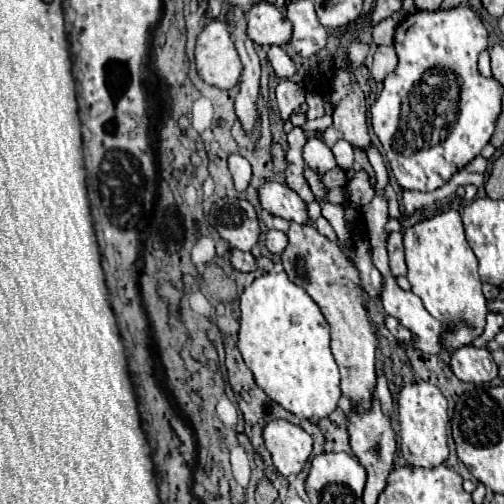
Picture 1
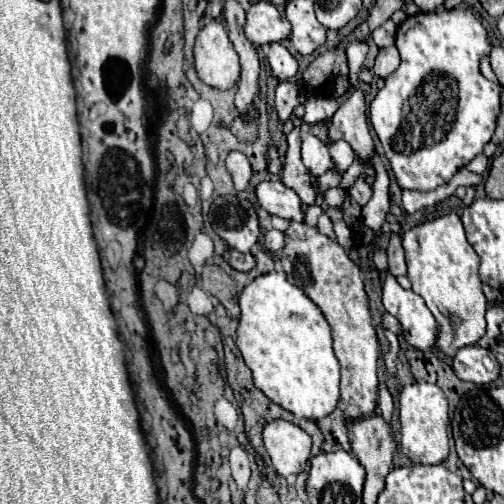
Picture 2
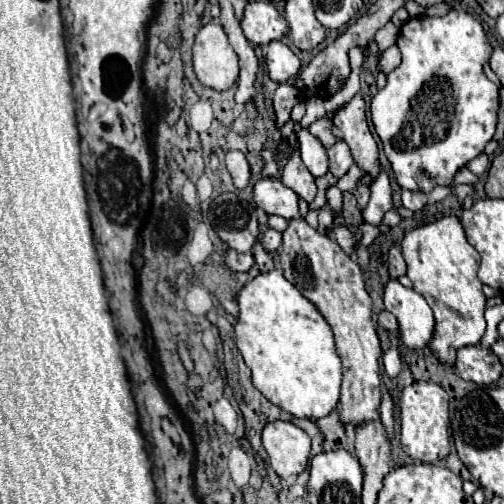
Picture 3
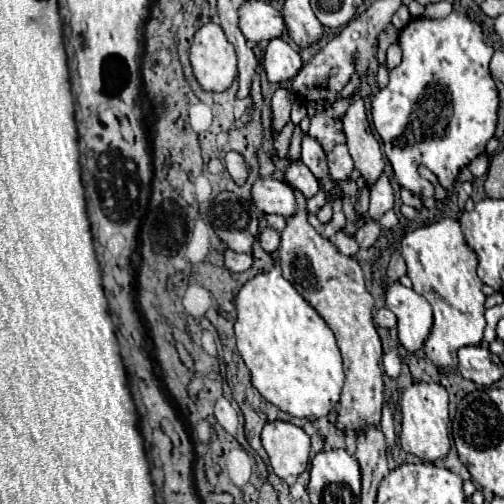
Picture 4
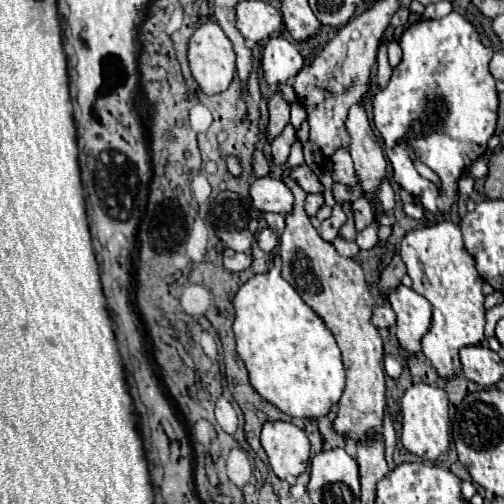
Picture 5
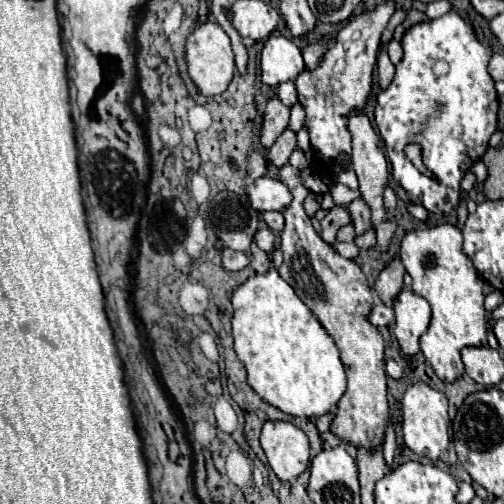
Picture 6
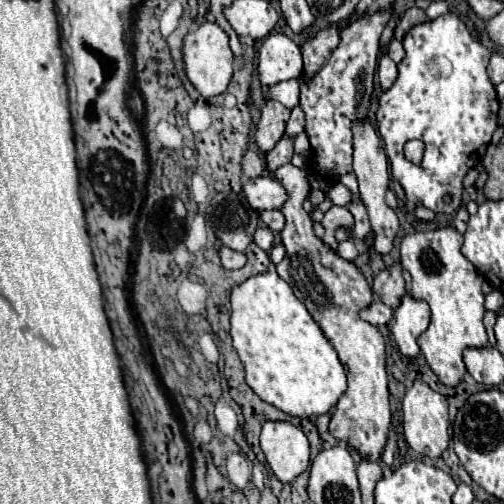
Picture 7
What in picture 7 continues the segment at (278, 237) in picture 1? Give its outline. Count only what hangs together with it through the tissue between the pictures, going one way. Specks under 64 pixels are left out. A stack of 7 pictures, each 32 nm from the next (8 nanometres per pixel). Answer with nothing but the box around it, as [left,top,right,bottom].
[254,228,274,252]

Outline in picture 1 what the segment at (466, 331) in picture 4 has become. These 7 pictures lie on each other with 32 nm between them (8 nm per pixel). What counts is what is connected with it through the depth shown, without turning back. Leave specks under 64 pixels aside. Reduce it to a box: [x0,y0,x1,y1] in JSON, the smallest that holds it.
[404,208,486,352]

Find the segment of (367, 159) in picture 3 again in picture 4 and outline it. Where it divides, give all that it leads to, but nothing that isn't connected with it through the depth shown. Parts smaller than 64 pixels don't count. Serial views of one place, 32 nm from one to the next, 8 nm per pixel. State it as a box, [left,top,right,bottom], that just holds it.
[340,96,384,186]

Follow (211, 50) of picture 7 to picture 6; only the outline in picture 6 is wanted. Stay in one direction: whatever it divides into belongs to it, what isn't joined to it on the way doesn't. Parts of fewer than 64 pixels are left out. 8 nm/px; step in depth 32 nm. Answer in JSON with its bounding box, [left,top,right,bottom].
[186,22,236,96]

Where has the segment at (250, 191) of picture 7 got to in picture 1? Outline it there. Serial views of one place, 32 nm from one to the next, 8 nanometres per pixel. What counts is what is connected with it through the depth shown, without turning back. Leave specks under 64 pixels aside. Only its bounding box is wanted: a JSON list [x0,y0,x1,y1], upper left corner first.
[260,182,310,226]

